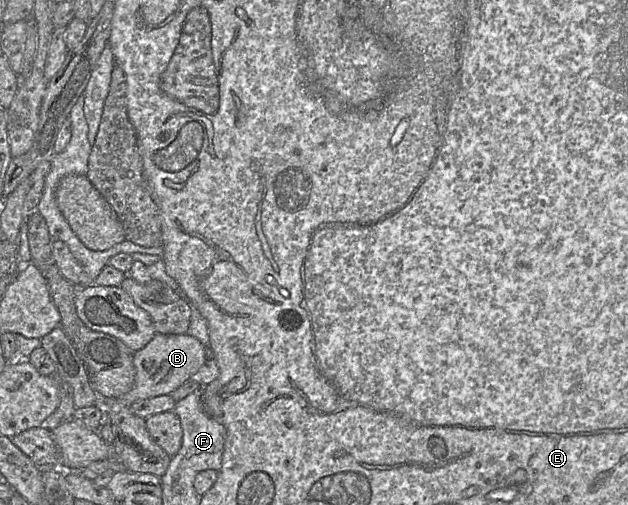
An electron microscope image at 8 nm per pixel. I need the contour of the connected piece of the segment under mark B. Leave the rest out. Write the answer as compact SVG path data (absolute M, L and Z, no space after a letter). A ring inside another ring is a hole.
M156 333L145 347L133 353L135 381L131 390L116 400L102 400L108 401L104 406L106 413L117 414L138 400L172 393L188 381L206 359L206 349L197 338L188 334Z

